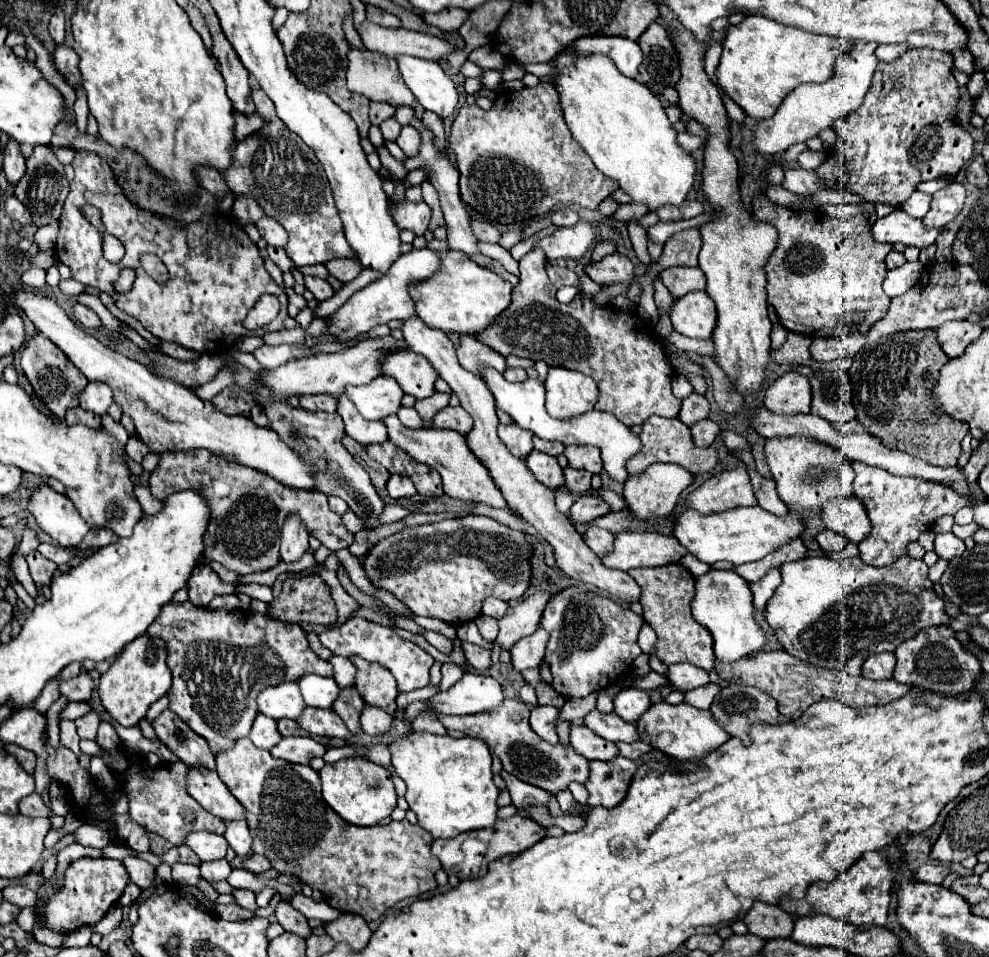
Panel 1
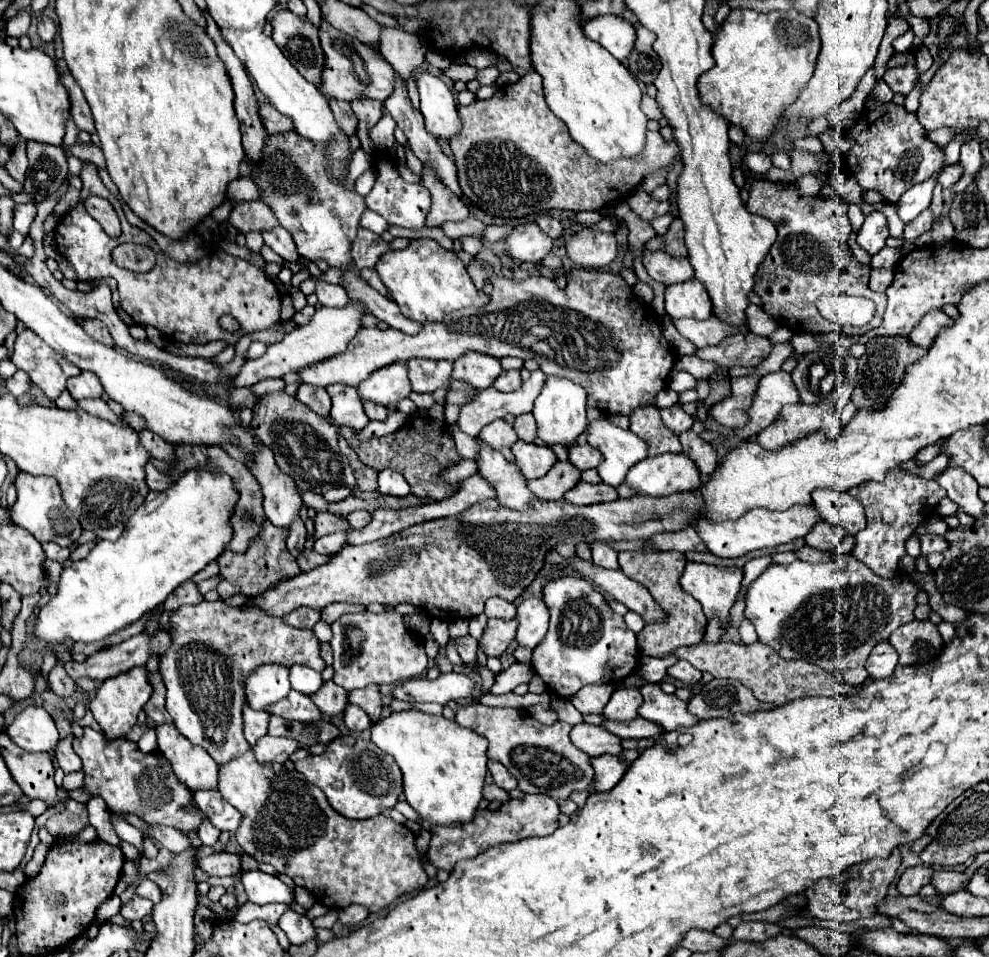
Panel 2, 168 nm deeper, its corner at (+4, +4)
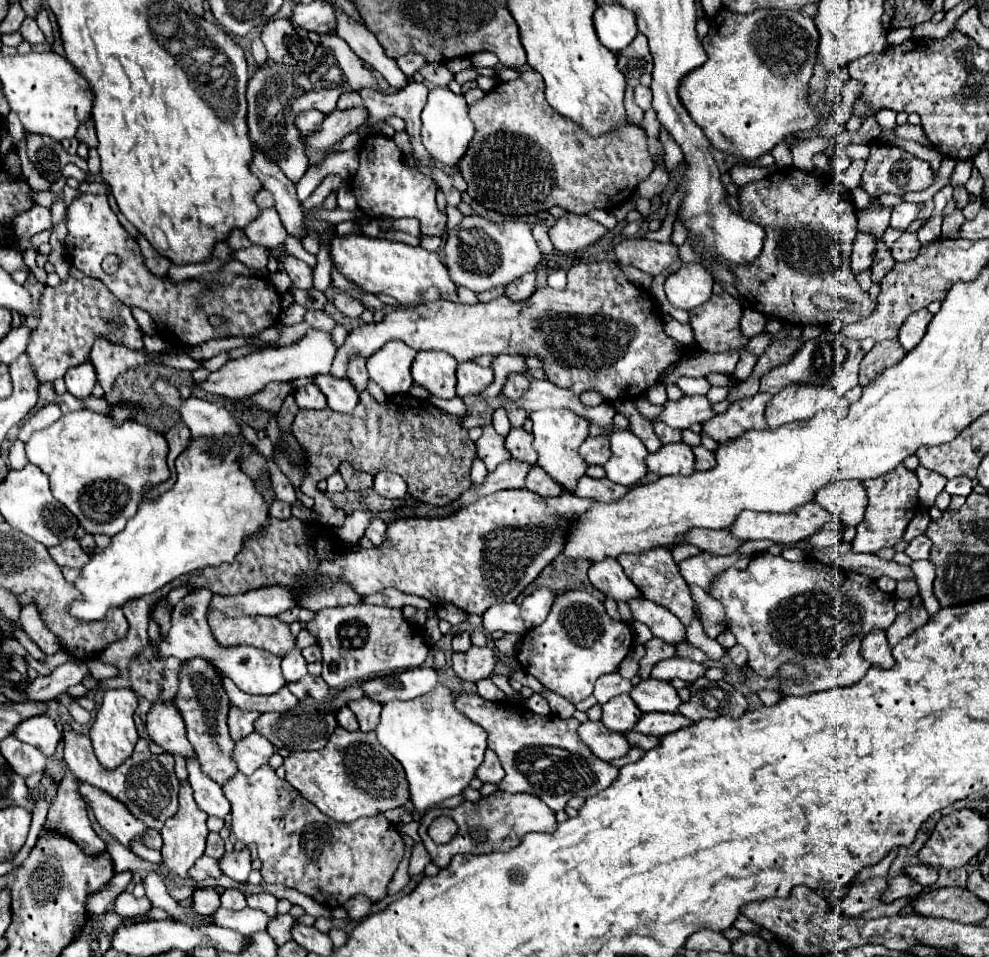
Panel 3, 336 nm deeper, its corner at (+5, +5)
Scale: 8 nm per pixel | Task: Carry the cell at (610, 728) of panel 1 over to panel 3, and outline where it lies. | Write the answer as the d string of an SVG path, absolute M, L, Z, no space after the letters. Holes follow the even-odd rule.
M646 713L638 719L638 723L634 725L636 733L644 733L644 735L656 735L662 737L666 733L678 731L682 727L690 725L690 719L684 719L680 713L676 715L666 715L666 713Z

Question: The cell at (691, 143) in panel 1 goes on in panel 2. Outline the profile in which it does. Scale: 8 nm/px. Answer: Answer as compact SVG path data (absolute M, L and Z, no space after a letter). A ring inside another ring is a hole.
M529 70L519 78L519 82L501 86L489 100L475 100L469 106L459 108L463 128L451 140L453 158L459 170L459 184L463 194L481 208L483 212L499 218L519 218L521 214L539 214L543 210L601 210L605 206L625 202L627 194L631 194L643 178L673 158L679 156L679 148L675 142L665 142L659 132L647 132L647 142L643 148L643 158L637 160L619 160L619 162L595 162L577 142L571 140L567 126L549 110L543 98L541 76L535 70Z

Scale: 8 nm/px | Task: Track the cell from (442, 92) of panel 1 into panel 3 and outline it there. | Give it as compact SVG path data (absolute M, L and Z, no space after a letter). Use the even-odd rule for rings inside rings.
M432 87L422 111L422 143L432 157L444 165L456 165L474 135L474 125L468 119L468 105L462 95L454 95L448 87Z

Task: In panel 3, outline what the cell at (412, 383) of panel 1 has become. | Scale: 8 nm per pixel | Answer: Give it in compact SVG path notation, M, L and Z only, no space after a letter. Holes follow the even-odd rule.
M418 351L412 363L414 385L424 387L430 395L456 397L456 361L442 351Z

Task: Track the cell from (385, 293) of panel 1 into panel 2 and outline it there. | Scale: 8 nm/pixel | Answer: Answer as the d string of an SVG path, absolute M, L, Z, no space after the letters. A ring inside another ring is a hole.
M353 300L345 308L327 308L327 306L319 308L309 324L299 326L291 334L287 334L281 342L275 342L275 344L267 346L267 352L261 358L247 360L241 366L239 374L235 376L233 386L235 388L251 388L253 384L257 384L265 378L283 378L287 372L299 372L307 366L313 366L315 362L323 362L327 358L333 358L333 356L341 354L343 350L347 350L347 342L361 328L359 322L361 322L363 314L367 314L365 308L359 306Z

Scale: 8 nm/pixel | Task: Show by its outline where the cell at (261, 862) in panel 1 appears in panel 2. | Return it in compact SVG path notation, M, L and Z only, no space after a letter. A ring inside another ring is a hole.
M219 852L203 858L199 866L207 876L233 876L241 870L241 856L231 852Z

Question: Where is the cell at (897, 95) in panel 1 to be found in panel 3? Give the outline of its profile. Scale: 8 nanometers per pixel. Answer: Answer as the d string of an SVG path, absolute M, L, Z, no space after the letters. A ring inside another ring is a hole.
M878 143L870 145L870 157L866 161L866 171L862 175L862 189L866 193L870 193L872 197L882 193L902 195L908 191L922 191L930 185L932 185L932 169L928 161L914 157L912 153L896 145L878 145Z

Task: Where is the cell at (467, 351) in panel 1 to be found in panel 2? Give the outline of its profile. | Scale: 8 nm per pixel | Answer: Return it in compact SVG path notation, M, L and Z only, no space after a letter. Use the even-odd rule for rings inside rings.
M467 352L459 360L455 360L455 368L453 368L455 380L467 382L479 390L489 388L499 374L501 374L499 360L477 352Z

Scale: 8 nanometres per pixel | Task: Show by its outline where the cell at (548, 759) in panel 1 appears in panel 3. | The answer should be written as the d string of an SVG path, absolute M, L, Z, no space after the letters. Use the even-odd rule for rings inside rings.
M460 693L454 701L454 707L464 713L468 719L478 723L488 733L488 747L498 755L506 777L498 783L500 791L508 793L530 793L540 797L552 811L560 811L566 807L572 797L590 797L606 787L610 787L618 773L616 769L594 757L586 745L578 739L578 721L562 719L558 715L538 717L530 713L524 705L502 703L502 701L486 701L478 693ZM546 747L558 747L564 755L548 755Z

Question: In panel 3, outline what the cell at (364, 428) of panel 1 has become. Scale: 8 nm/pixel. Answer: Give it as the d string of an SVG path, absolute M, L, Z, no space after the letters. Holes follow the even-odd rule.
M318 375L318 377L314 377L314 385L318 385L318 389L326 395L328 407L332 411L350 415L360 401L356 389L350 385L350 379L338 381L330 375Z

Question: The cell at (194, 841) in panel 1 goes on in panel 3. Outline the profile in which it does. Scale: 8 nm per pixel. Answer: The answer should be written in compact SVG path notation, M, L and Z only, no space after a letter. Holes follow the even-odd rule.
M82 783L82 797L92 807L96 821L124 847L128 847L130 839L148 835L150 827L138 821L130 813L130 809L126 809L126 805L122 805L118 799L110 797L108 793L102 793L100 789Z

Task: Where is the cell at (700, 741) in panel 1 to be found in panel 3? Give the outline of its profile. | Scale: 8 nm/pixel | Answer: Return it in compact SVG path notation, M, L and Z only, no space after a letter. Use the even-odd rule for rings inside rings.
M646 679L638 683L630 691L630 697L642 713L678 713L678 707L682 703L676 689L670 687L670 683L658 679Z

